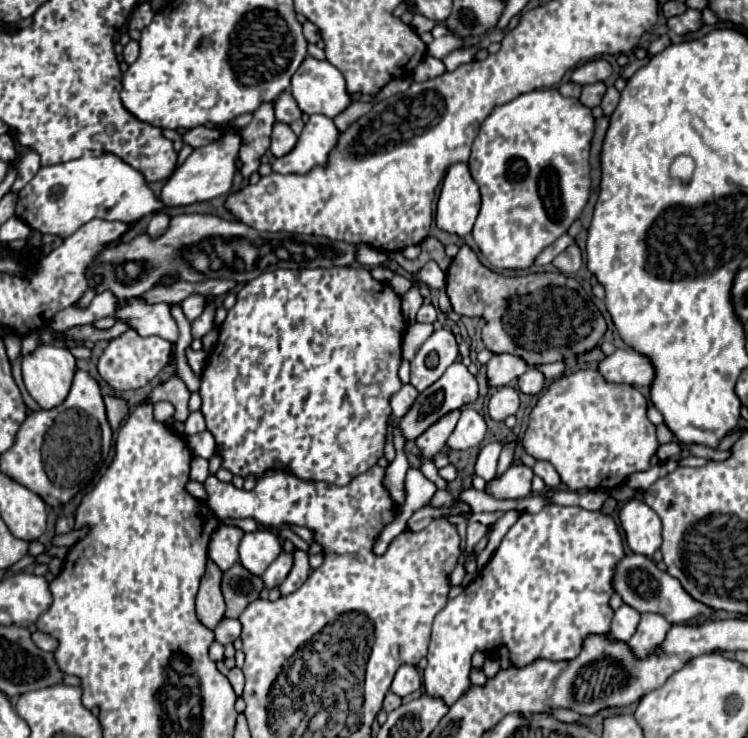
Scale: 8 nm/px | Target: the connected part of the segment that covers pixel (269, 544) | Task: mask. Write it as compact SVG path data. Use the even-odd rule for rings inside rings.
M269 528L258 529L242 536L240 546L240 564L256 576L262 576L266 568L282 552L279 537Z

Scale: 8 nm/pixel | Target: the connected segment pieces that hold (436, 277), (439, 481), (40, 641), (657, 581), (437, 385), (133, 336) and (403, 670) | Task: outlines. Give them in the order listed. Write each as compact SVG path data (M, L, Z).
M428 262L424 268L420 268L418 272L416 272L416 280L418 282L424 282L424 284L428 284L430 288L444 288L444 284L446 284L446 274L438 268L438 264L436 262Z
M424 460L424 462L422 462L420 472L422 472L430 482L434 482L434 484L436 484L436 488L442 488L442 490L446 490L446 488L448 488L448 482L438 474L438 468L434 466L434 462L432 462L432 460Z
M40 631L33 632L31 637L34 643L43 651L54 652L58 646L57 640Z
M626 554L622 562L618 564L618 576L614 578L614 590L622 596L622 600L638 610L640 614L646 612L656 612L666 616L670 624L686 624L698 616L708 616L712 614L710 608L704 604L698 604L686 590L680 586L676 578L672 578L668 572L662 572L656 568L656 564L642 554Z
M454 362L444 374L440 380L436 380L432 386L428 386L424 392L418 394L418 398L414 400L414 404L410 406L410 410L398 418L398 428L404 436L404 440L416 440L418 436L422 436L432 424L436 424L442 416L454 412L454 410L460 410L462 406L466 404L472 404L476 402L478 398L478 382L476 378L468 372L468 368L462 364L462 362Z
M130 328L118 338L108 342L108 346L100 356L98 372L116 390L136 390L146 386L168 364L170 350L172 344L168 340L160 336L140 336L134 328Z
M402 664L394 676L394 682L390 686L390 690L398 696L406 696L406 694L412 694L416 690L420 690L422 686L422 678L416 670L416 666L412 664Z

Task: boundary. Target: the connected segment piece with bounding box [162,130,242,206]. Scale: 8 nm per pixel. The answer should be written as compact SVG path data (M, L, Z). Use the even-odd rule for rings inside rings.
M236 130L220 136L218 140L202 148L196 148L182 164L182 168L176 168L168 178L166 186L162 188L162 202L166 206L188 206L188 204L196 204L196 202L204 202L204 200L228 194L236 174L240 146L242 146L242 130Z

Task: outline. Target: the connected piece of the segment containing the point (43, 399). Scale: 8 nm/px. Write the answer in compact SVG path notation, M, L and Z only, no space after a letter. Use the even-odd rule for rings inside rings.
M52 344L38 346L22 360L22 378L28 394L40 404L40 408L54 408L68 396L76 360L66 348Z

